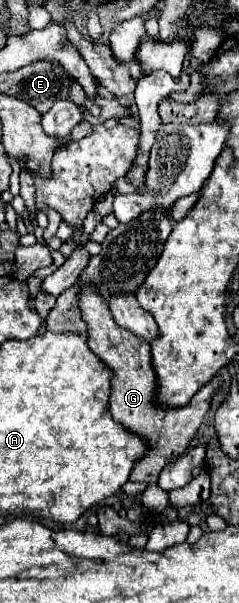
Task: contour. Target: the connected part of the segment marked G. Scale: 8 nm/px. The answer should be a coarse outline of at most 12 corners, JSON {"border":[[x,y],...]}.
{"border":[[82,284],[88,346],[112,370],[110,414],[146,440],[130,482],[156,484],[194,438],[214,378],[156,408],[150,344]]}

